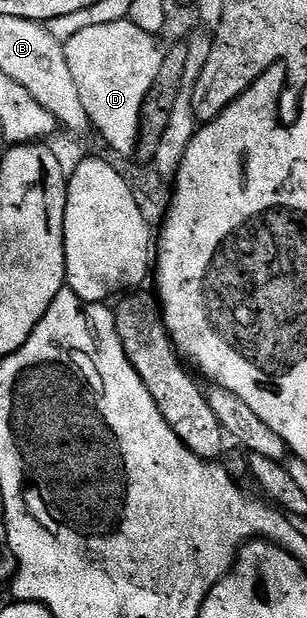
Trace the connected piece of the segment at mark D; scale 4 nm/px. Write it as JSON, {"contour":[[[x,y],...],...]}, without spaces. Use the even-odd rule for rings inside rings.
{"contour":[[[129,19],[112,25],[96,25],[76,33],[64,45],[68,69],[72,69],[72,81],[76,81],[76,93],[80,93],[80,105],[88,113],[91,128],[118,155],[135,154],[138,151],[138,122],[144,97],[160,73],[160,61],[164,51],[155,36],[136,29]]]}

